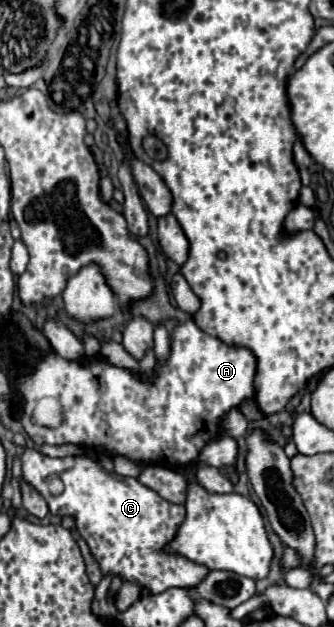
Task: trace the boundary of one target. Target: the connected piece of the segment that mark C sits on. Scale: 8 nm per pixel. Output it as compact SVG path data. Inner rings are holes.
M27 448L21 454L21 464L23 482L29 482L45 498L49 512L75 518L75 528L87 542L103 576L121 576L123 582L135 582L149 594L161 594L169 588L199 586L209 574L207 566L165 550L185 520L185 506L167 502L137 478L105 472L89 456L49 458ZM51 478L63 480L63 494L49 494Z

